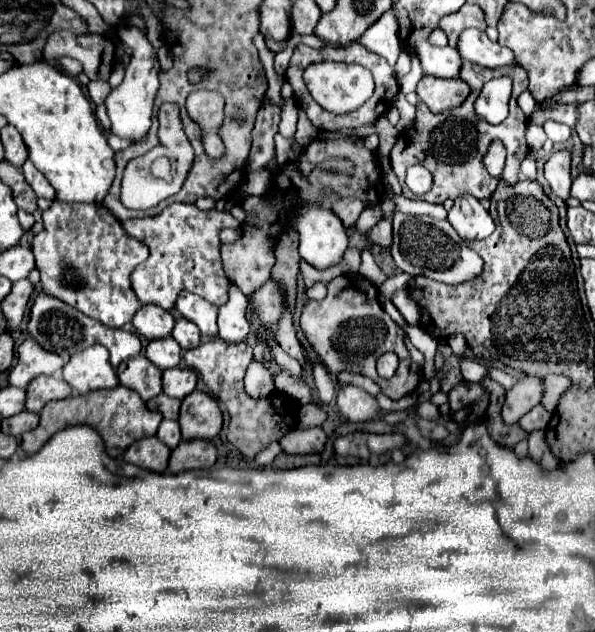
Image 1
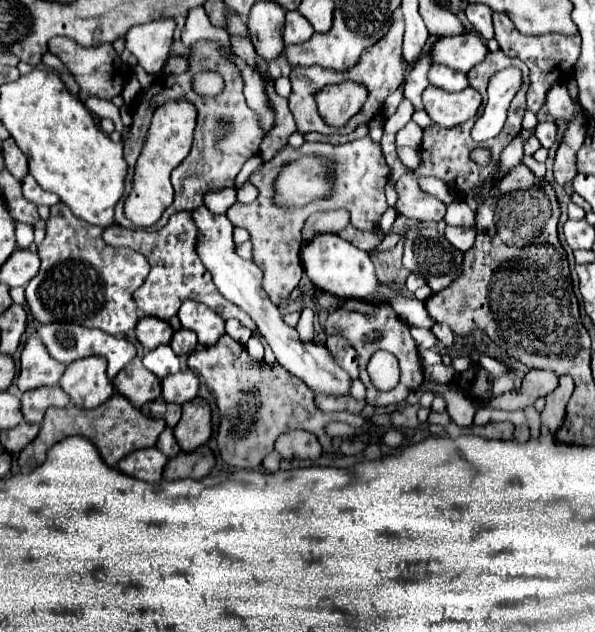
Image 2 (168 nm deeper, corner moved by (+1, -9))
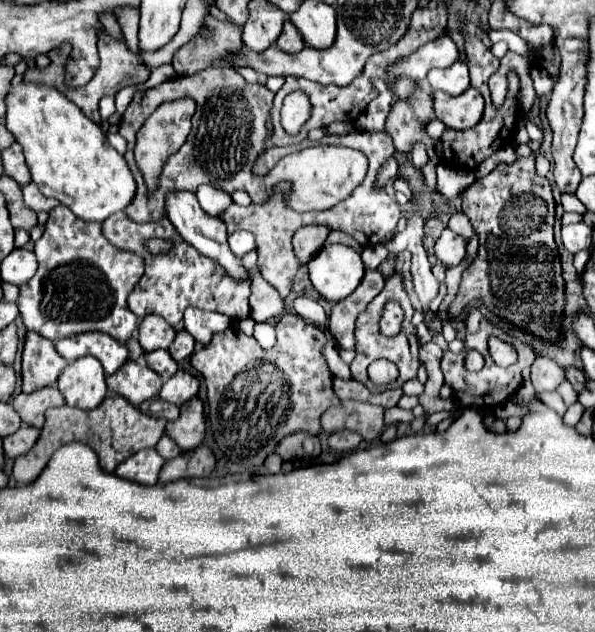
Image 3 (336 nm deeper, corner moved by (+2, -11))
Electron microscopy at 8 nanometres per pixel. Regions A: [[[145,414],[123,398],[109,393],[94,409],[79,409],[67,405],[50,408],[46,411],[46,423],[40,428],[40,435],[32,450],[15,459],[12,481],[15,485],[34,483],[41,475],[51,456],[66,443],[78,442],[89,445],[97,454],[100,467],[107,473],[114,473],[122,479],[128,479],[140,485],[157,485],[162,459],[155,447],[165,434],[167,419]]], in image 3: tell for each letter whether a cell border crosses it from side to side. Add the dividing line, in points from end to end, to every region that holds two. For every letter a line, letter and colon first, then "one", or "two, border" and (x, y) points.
A: two, border (154, 448), (148, 447), (137, 450), (125, 458), (114, 469), (114, 472)

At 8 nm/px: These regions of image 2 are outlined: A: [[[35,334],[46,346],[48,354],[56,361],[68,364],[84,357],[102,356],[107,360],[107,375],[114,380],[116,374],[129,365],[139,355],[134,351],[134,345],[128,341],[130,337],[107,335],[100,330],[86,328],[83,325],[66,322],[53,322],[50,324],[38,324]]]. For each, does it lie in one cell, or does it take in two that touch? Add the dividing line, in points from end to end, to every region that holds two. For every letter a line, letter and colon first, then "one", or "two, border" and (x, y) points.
A: one

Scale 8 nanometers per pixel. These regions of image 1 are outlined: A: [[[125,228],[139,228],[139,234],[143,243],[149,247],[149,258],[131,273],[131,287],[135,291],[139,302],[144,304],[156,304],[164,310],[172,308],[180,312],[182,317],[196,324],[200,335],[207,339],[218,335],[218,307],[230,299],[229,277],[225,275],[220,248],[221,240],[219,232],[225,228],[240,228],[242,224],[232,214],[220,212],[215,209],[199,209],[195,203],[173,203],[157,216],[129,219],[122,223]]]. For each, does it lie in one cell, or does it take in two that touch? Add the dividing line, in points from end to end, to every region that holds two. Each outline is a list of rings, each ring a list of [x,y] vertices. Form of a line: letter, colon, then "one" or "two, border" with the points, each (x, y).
A: two, border (176, 306), (176, 298), (182, 290), (196, 293), (218, 306)

